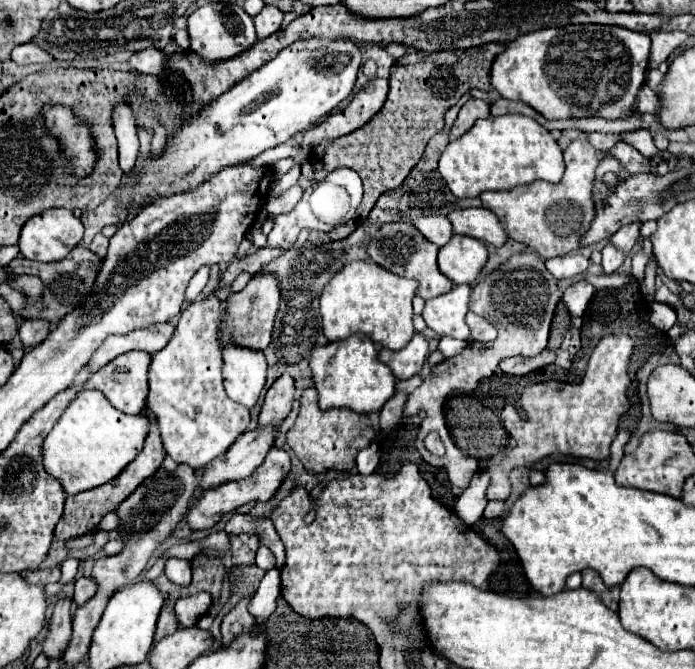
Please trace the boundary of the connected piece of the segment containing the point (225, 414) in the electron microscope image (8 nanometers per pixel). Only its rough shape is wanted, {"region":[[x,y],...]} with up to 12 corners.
{"region":[[214,294],[152,356],[146,408],[166,454],[204,468],[250,410],[222,386]]}

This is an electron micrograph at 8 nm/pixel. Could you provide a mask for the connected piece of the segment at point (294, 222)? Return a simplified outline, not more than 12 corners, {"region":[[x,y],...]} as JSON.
{"region":[[300,202],[274,218],[268,248],[292,248],[302,228],[328,232],[330,224],[306,216]]}

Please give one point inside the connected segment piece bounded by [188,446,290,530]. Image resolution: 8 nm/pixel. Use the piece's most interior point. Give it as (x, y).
(264, 483)

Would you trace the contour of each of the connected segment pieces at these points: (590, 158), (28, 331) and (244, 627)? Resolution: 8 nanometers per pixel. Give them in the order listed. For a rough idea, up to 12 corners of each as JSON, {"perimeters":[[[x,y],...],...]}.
{"perimeters":[[[586,134],[562,182],[484,192],[512,240],[544,258],[582,246],[606,152]],[[36,318],[22,322],[18,334],[24,348],[38,346],[52,324]],[[250,598],[222,620],[222,644],[254,626],[248,612]]]}

